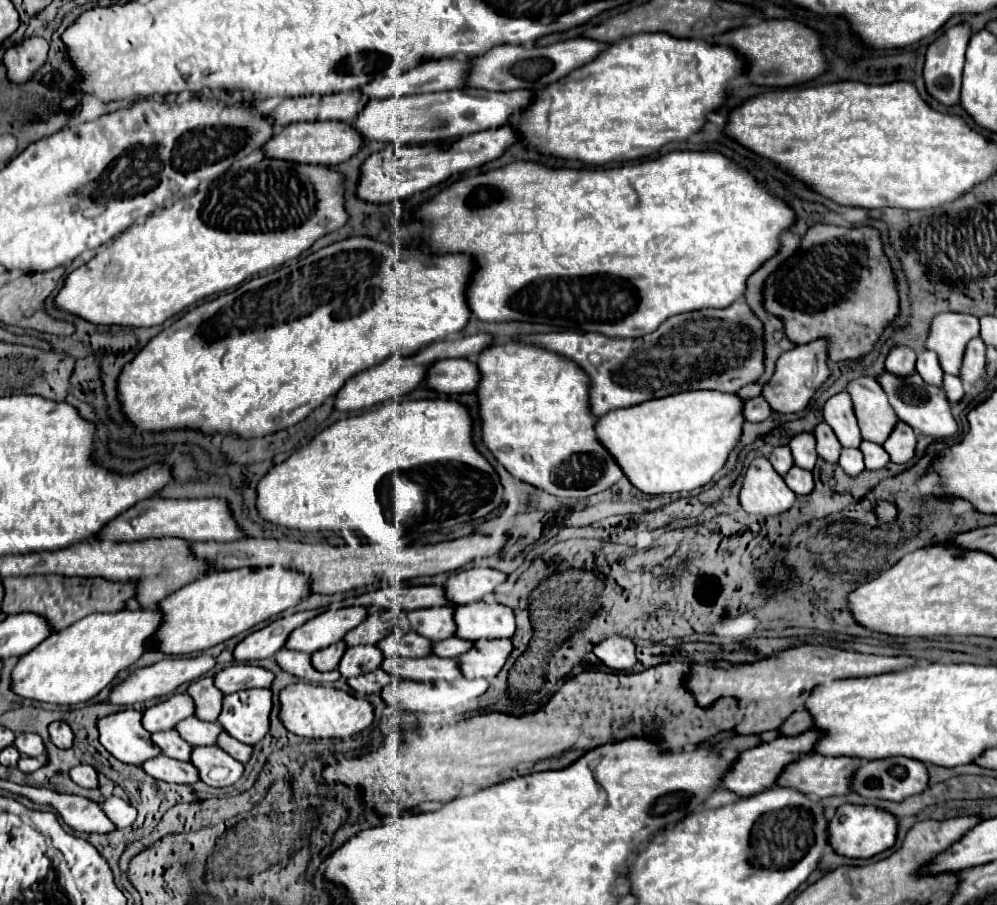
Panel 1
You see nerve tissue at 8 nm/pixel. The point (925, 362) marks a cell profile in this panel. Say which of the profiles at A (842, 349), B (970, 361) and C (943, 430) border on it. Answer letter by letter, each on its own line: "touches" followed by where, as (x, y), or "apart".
A: apart
B: apart
C: touches (927, 382)

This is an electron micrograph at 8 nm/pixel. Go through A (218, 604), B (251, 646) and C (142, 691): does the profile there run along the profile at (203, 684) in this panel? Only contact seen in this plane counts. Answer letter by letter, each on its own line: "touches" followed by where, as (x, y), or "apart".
A: apart
B: apart
C: touches (198, 678)

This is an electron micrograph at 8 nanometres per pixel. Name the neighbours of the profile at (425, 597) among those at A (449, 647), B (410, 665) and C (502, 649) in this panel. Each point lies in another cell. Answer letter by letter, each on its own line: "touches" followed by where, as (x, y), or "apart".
A: apart
B: apart
C: apart

